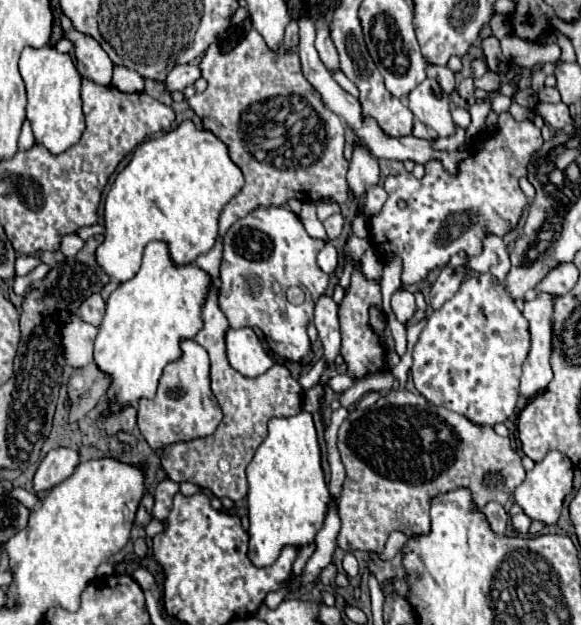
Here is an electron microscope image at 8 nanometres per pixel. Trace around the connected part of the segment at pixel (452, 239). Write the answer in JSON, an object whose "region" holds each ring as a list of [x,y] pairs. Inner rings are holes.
{"region":[[[511,113],[499,115],[499,133],[495,133],[489,139],[483,139],[473,145],[473,155],[459,165],[459,173],[451,175],[447,173],[439,161],[431,161],[425,165],[425,177],[415,179],[411,173],[391,175],[385,179],[385,191],[387,201],[383,209],[369,219],[369,235],[373,237],[373,245],[377,245],[377,253],[381,253],[383,259],[399,257],[403,263],[401,269],[401,285],[415,285],[421,283],[429,271],[435,267],[445,267],[453,255],[459,251],[465,251],[467,255],[479,255],[483,249],[483,235],[493,233],[503,237],[511,229],[515,229],[517,221],[521,219],[521,213],[527,205],[527,199],[523,191],[519,189],[519,177],[527,175],[527,163],[531,155],[543,145],[543,137],[539,127],[533,125],[533,121],[515,121]],[[399,201],[405,203],[405,207],[399,207]]]}

